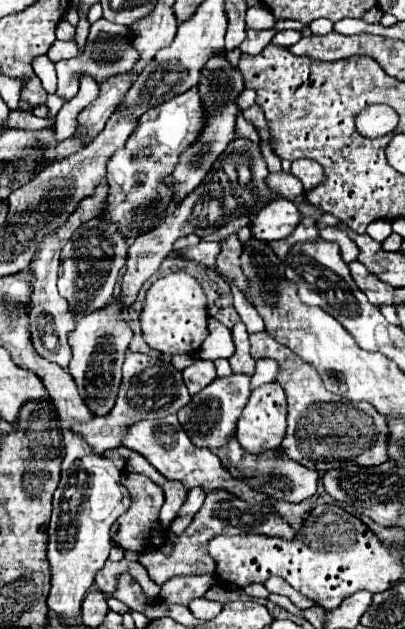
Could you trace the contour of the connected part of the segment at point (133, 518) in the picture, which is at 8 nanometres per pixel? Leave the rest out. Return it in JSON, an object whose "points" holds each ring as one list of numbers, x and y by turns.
{"points":[[123,474,123,484,131,494,131,508,113,524,111,540,115,546,133,552,153,552,167,542,167,530,159,522,159,510,163,506,163,490,143,474]]}

